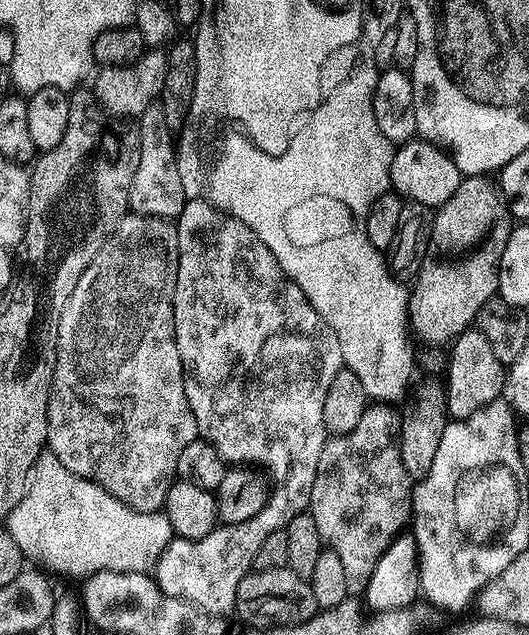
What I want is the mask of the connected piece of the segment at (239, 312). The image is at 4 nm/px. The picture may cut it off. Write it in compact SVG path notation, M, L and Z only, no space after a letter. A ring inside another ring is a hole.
M188 199L185 200L182 211L179 217L175 218L174 224L178 235L178 279L174 287L174 335L178 343L178 355L182 359L184 368L186 399L190 403L190 411L194 411L197 434L203 440L210 442L226 463L239 463L244 467L259 467L261 470L268 469L270 492L268 500L258 511L258 515L254 515L254 519L250 519L246 523L220 525L212 529L210 535L197 541L176 537L166 547L166 551L162 551L154 570L154 576L158 587L166 595L189 601L191 605L196 606L197 609L203 609L205 613L228 615L236 608L238 583L242 583L242 579L248 573L253 572L252 564L258 555L258 547L262 547L263 541L266 540L266 535L287 527L290 519L294 519L294 515L308 509L310 491L314 487L314 475L318 471L318 459L322 455L322 447L326 440L322 407L326 400L326 393L330 389L330 383L344 365L344 360L342 359L342 347L338 347L338 335L334 335L334 331L330 331L330 327L322 319L322 315L318 315L318 311L314 311L314 307L308 302L306 295L302 295L302 287L298 287L296 281L284 274L278 259L274 259L270 247L266 247L266 243L262 239L258 239L258 235L254 235L254 231L250 231L250 227L246 227L246 223L242 223L237 217L231 217L229 213L215 209L211 201L207 199Z

